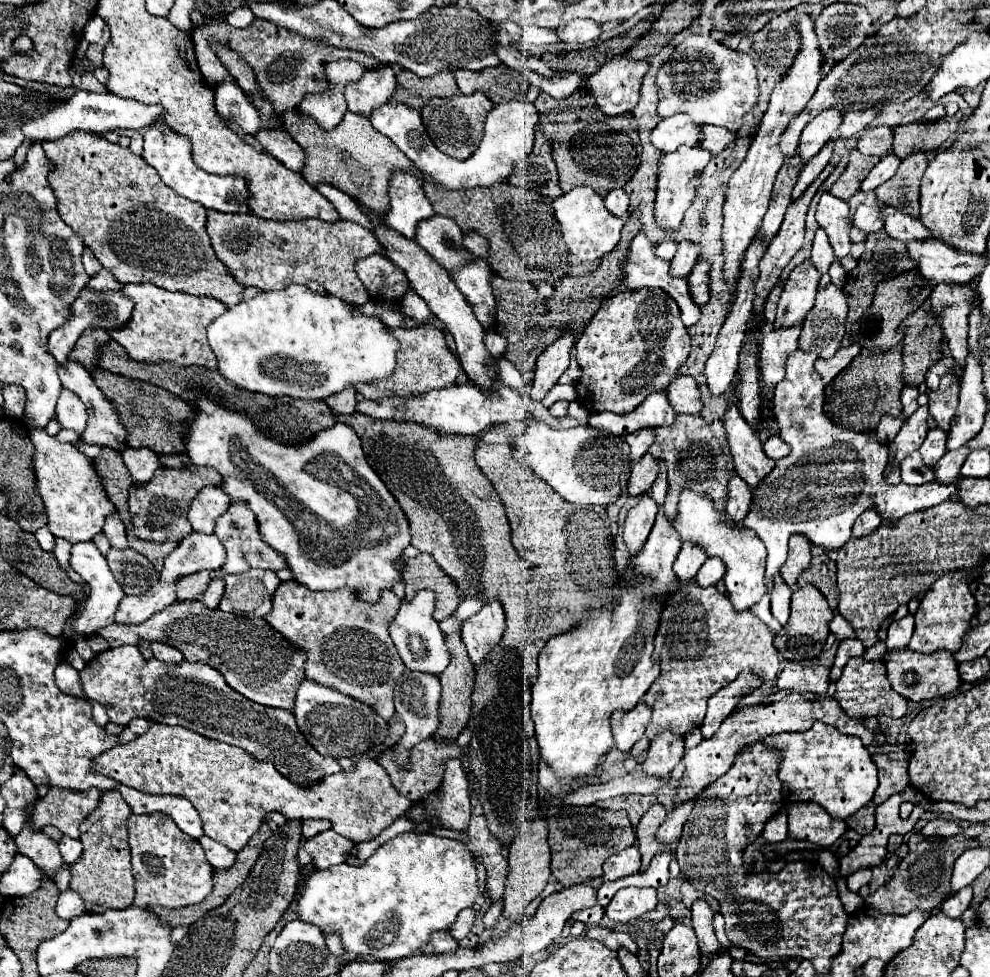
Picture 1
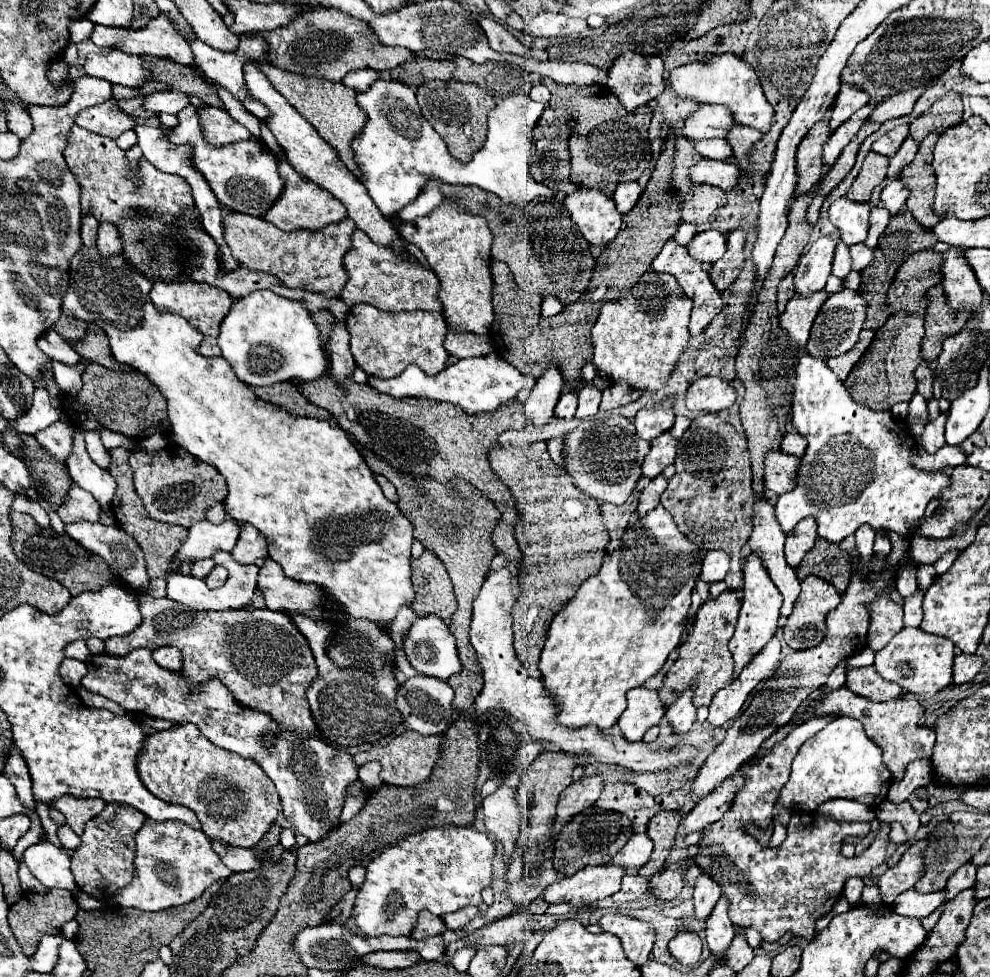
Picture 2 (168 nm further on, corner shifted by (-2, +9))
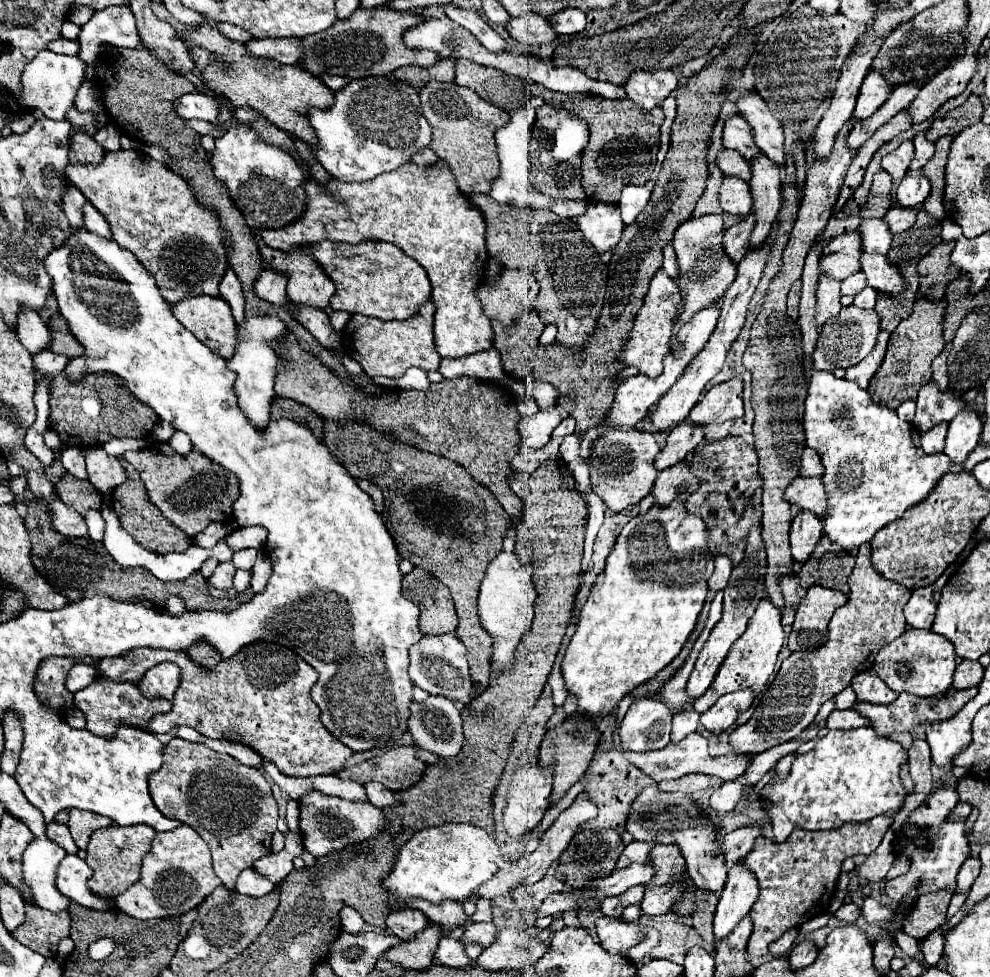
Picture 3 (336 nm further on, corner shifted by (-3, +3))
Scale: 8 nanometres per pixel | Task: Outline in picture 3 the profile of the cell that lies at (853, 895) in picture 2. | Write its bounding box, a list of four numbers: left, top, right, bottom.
[834,902,860,924]

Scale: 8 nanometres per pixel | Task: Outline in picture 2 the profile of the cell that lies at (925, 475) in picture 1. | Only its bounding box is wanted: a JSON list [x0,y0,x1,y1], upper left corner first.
[913,446,967,472]

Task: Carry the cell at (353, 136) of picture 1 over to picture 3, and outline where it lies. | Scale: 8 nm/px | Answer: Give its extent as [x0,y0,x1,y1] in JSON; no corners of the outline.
[184,24,336,148]

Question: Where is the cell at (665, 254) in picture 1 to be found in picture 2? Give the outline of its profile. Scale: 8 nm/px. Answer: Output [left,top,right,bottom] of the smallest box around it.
[673,222,697,246]

